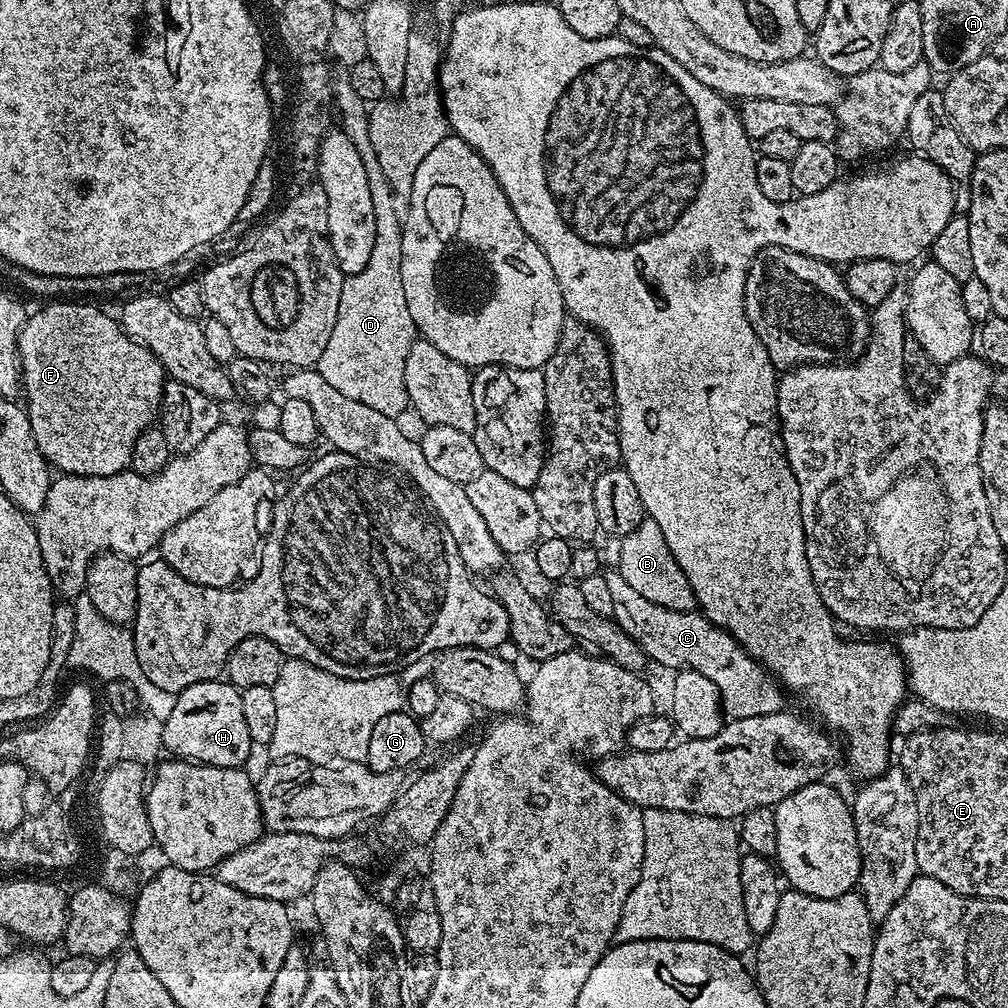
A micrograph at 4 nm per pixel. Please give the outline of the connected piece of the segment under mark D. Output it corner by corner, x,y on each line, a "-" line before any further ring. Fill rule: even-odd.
335,65
329,73
329,87
332,104
340,118
340,130
350,138
365,167
370,202
374,202
374,250
370,253
370,262
366,262
366,270
345,276
330,342
326,342
326,350
322,350
322,358
314,368
334,390
346,394
346,398
354,398
354,402
362,402
362,406
370,406
381,414
400,418
410,408
406,394
406,354
410,354
410,346
418,339
418,333
402,287
404,226
401,213
396,213
398,197
376,158
369,132
369,107
352,87
350,68

